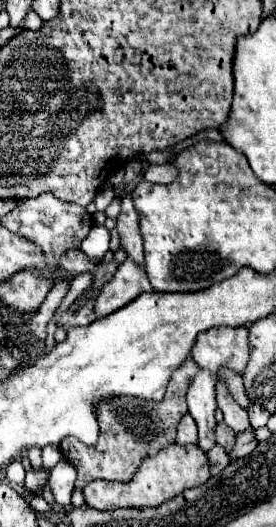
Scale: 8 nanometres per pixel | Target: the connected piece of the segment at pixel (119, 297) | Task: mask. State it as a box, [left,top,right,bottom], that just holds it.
[93,259,153,319]

